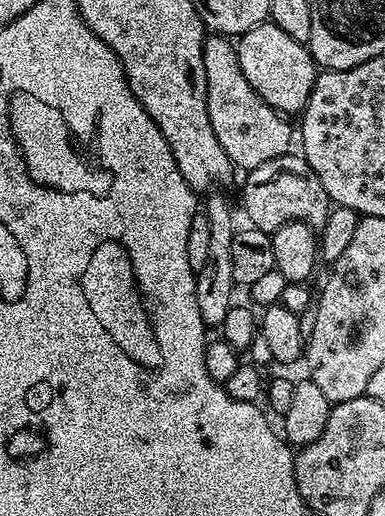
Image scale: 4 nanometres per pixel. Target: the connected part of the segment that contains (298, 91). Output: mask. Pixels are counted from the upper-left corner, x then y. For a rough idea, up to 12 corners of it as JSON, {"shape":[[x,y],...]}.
{"shape":[[264,22],[238,37],[241,74],[269,106],[302,113],[317,65]]}

